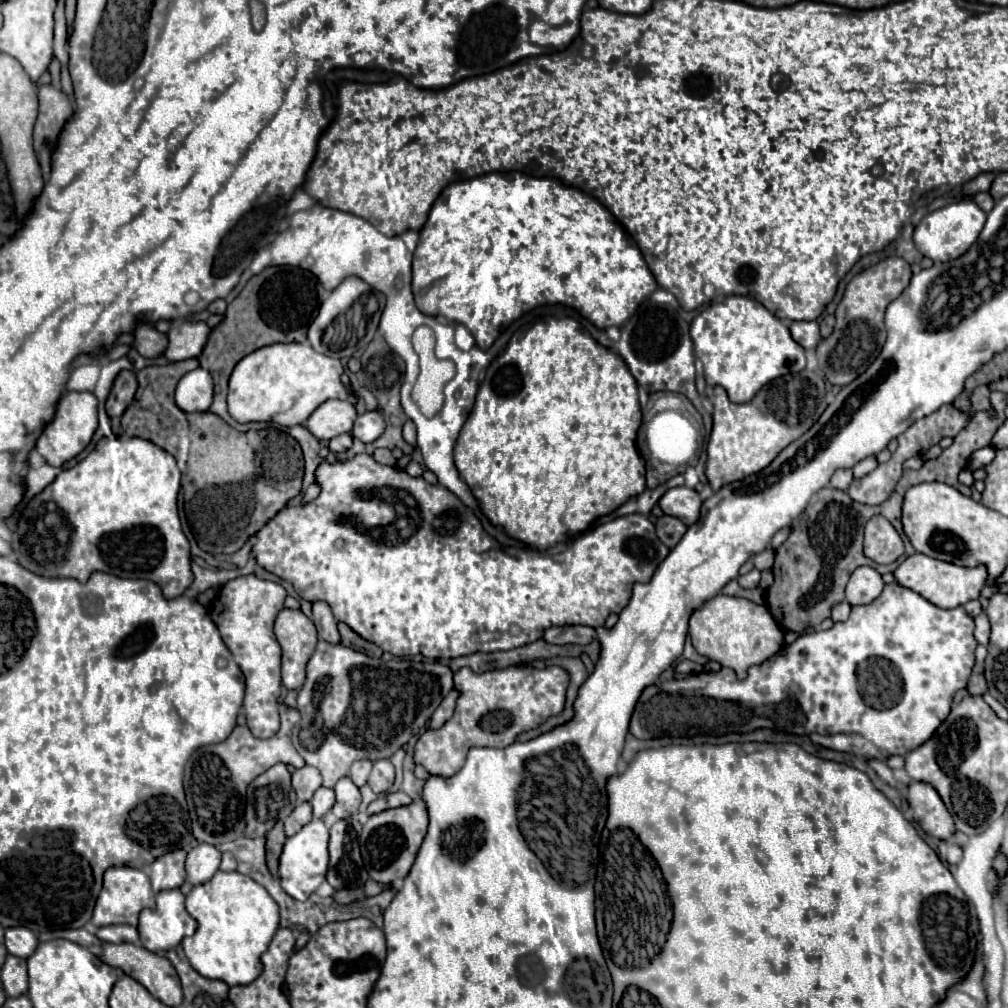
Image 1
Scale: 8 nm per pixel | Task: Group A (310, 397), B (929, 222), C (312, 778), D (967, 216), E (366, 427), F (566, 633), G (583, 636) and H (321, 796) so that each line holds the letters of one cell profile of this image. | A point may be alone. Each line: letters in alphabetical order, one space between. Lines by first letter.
A
B D
C
E
F G
H

